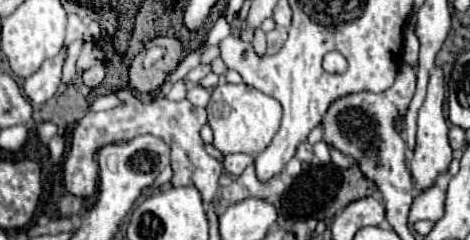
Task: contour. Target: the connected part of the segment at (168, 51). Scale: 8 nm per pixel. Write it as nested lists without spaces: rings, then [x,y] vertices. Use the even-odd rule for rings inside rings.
[[[157,37],[153,41],[147,43],[147,47],[151,45],[159,45],[165,49],[165,55],[151,67],[143,67],[143,57],[145,57],[145,51],[141,51],[131,69],[129,69],[129,81],[131,81],[131,87],[141,91],[141,93],[151,93],[155,95],[159,91],[159,87],[163,85],[163,81],[167,79],[167,75],[177,67],[177,63],[181,61],[181,43],[177,39],[171,39],[171,37]]]

